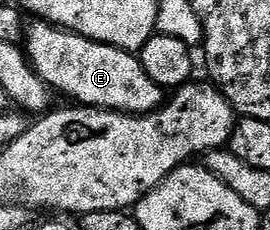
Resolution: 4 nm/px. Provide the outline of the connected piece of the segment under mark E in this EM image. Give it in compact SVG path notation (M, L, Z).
M50 22L32 23L25 30L27 61L52 91L60 90L76 103L118 110L120 114L149 114L163 105L165 90L150 79L132 51L94 42L71 30L56 28Z

